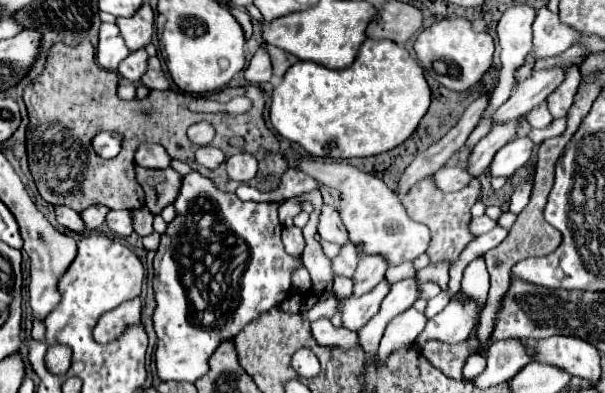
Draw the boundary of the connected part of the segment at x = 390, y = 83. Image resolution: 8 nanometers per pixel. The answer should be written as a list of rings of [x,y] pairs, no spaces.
[[[368,39],[362,45],[354,65],[348,69],[334,71],[314,61],[298,61],[272,93],[270,123],[284,139],[302,145],[304,151],[314,157],[372,157],[402,145],[416,131],[428,107],[430,87],[424,77],[424,69],[416,63],[416,59],[412,59],[410,53],[394,41]]]

